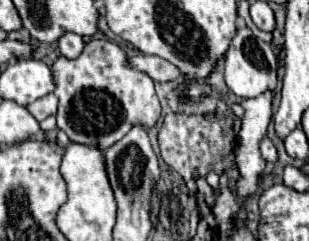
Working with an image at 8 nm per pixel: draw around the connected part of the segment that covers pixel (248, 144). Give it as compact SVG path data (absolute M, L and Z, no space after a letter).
M267 90L255 98L247 98L241 102L245 114L241 118L241 130L237 134L239 138L239 144L235 148L235 164L237 164L237 172L239 172L239 178L235 182L235 194L241 196L241 198L251 198L257 188L259 188L259 182L261 182L261 176L263 176L263 170L265 170L265 160L259 152L259 144L261 140L265 138L265 132L267 132L267 126L269 126L269 120L271 120L271 104L273 104L273 98L275 98L275 92L273 90Z

